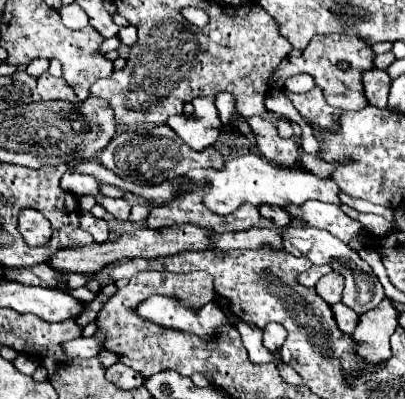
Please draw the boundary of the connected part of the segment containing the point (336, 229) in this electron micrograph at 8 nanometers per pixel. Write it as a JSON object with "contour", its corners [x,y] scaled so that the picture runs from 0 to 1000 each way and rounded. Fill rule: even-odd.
{"contour":[[[758,504],[748,519],[709,519],[709,529],[728,544],[753,549],[758,564],[773,569],[793,569],[807,574],[812,584],[832,589],[842,604],[862,604],[872,589],[881,589],[886,579],[896,579],[896,569],[886,564],[886,554],[872,554],[867,544],[857,544],[837,514],[807,514],[807,509],[788,509],[788,504]]]}

